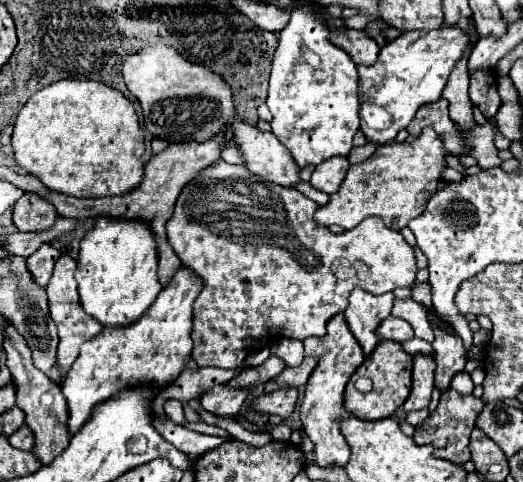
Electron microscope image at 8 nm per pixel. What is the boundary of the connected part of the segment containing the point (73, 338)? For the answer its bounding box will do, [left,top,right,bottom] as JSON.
[45,256,101,376]

